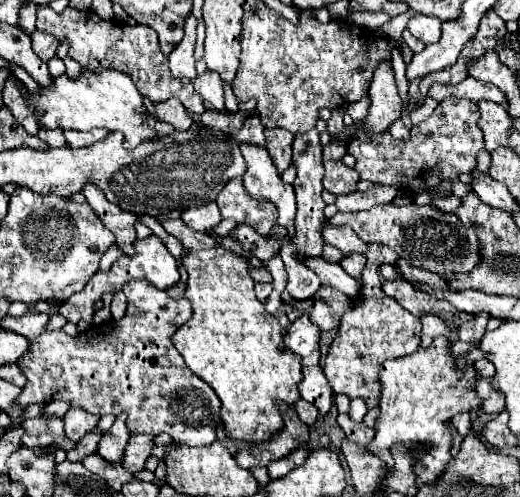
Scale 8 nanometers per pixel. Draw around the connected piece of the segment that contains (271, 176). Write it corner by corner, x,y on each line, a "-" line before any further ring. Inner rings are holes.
240,144
240,152
246,160
244,186
246,192
254,198
272,200
278,206
278,224
288,228
288,234
294,234
294,214
296,214
296,194
292,184
284,184
272,158
262,146
244,146

